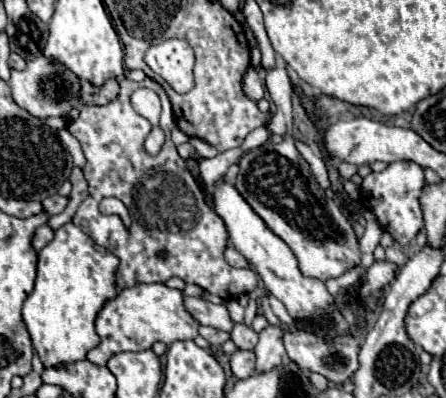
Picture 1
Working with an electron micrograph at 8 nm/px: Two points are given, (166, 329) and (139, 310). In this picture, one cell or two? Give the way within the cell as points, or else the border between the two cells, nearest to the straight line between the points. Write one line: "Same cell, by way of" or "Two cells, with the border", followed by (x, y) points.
Same cell, by way of (153, 319)

